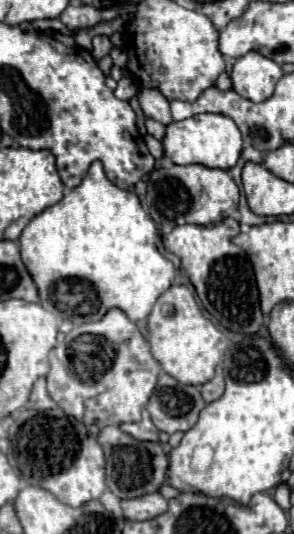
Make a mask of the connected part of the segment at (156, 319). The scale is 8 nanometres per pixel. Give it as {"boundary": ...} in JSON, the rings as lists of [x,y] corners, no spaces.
{"boundary":[[[174,284],[156,300],[154,310],[148,316],[146,328],[152,356],[172,378],[180,380],[180,384],[200,386],[212,380],[214,368],[228,348],[226,336],[208,318],[202,316],[194,294],[182,284]]]}

